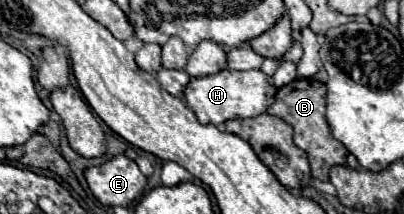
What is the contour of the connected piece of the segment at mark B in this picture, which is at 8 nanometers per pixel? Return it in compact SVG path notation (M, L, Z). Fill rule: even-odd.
M311 77L295 79L289 85L277 89L275 103L267 111L271 115L283 117L293 127L295 145L301 147L309 155L313 177L321 179L321 181L329 179L331 165L345 165L345 153L347 153L345 145L341 141L337 141L329 131L329 123L325 117L325 97L327 97L327 89L323 83L319 83Z

